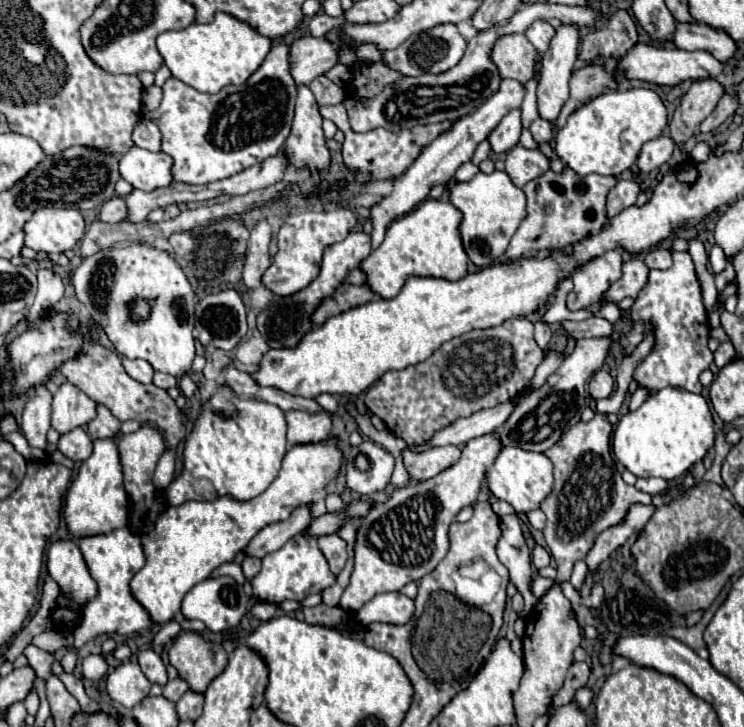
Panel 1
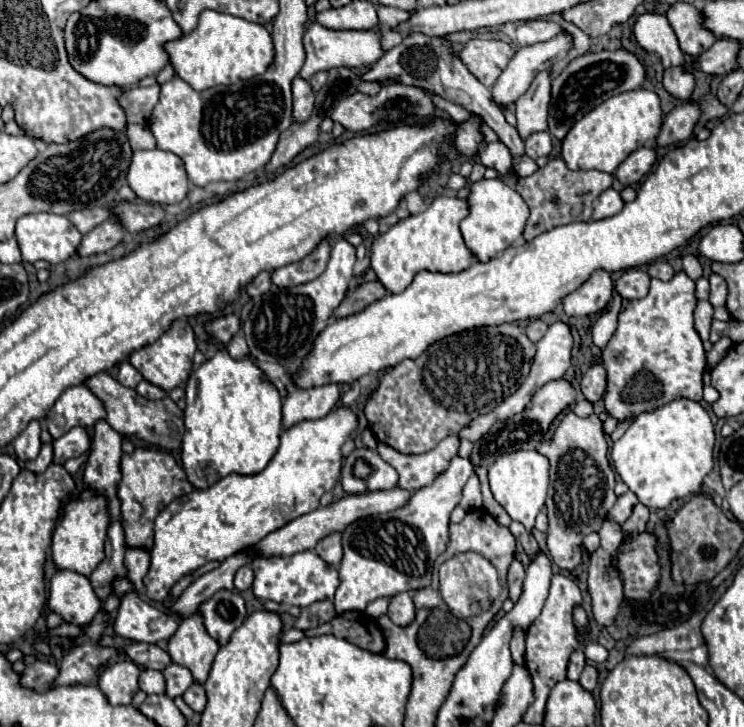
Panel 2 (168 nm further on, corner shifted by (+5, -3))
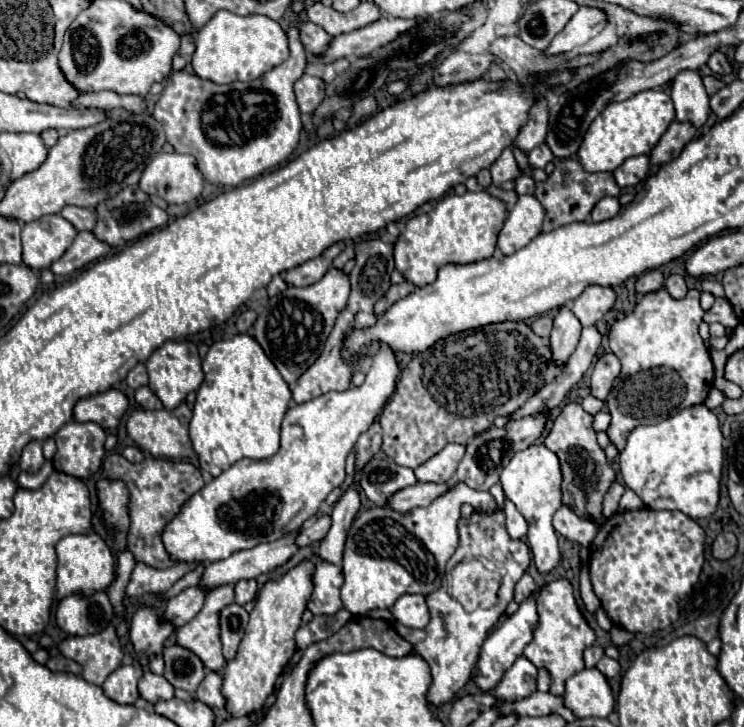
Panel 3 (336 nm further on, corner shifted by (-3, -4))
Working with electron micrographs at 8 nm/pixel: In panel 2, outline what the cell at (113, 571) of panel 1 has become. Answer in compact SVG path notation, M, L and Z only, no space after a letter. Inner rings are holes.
M117 579L117 583L113 583L113 593L121 595L121 605L113 621L113 627L121 637L137 643L159 643L175 633L177 621L141 601L129 579Z

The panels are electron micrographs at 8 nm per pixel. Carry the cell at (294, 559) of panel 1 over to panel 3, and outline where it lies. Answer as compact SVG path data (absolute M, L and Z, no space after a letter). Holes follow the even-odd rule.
M313 558L313 594L307 602L307 608L313 614L335 614L343 604L339 598L339 590L343 586L343 572L339 566Z

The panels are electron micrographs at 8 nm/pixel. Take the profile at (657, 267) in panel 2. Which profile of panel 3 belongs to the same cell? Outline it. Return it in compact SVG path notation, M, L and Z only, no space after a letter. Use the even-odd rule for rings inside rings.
M669 274L669 276L665 278L665 288L669 290L669 294L671 294L673 298L683 298L683 296L687 294L685 280L683 280L683 276L679 276L679 274Z

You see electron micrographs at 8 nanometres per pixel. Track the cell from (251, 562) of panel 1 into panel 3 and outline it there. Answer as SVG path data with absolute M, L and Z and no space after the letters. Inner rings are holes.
M239 580L235 584L235 602L237 604L247 604L253 600L257 594L257 582L255 580Z

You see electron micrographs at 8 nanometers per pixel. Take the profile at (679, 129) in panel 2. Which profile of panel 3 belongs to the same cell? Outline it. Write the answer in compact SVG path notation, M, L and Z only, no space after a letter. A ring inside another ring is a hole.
M673 120L673 124L667 128L665 136L661 136L657 146L653 148L653 152L649 156L651 164L665 164L665 162L677 158L681 148L695 136L697 136L697 128L691 122Z

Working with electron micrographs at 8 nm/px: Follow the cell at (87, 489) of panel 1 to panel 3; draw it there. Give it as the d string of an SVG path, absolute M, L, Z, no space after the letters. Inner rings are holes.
M97 532L69 534L57 542L57 598L65 598L73 592L93 594L95 590L105 590L115 572L115 560L111 548L103 536Z

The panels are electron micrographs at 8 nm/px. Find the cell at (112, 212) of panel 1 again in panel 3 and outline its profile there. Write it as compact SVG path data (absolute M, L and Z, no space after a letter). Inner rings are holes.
M65 206L61 210L61 216L65 216L65 220L69 220L77 230L93 230L97 224L97 214L91 208Z

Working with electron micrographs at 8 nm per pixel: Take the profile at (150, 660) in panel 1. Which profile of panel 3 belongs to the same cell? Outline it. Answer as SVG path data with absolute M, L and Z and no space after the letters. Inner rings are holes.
M149 670L143 672L143 676L139 680L139 694L147 702L155 704L157 700L171 700L173 692L175 692L175 688L163 676L157 676L157 674L149 672Z

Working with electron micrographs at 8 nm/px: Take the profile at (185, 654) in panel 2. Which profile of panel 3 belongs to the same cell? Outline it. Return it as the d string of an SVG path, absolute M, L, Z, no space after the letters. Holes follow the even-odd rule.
M225 584L221 588L213 588L207 598L201 612L177 628L177 644L181 648L189 648L199 660L205 664L205 668L213 672L221 672L225 666L225 658L221 652L221 640L219 640L219 612L223 606L231 604L235 600L233 584Z

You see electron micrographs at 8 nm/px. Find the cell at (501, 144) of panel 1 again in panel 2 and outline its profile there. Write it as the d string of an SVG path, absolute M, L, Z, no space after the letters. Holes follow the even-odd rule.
M497 141L497 143L487 143L485 149L479 151L479 159L481 159L481 163L483 163L485 167L495 169L503 179L509 177L509 173L511 173L511 159L513 159L513 157L511 157L509 149L507 149L501 141Z

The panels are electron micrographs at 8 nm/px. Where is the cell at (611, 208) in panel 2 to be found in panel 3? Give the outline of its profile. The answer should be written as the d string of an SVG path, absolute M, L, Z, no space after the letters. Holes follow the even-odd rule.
M605 196L597 202L597 206L591 212L591 220L593 222L603 222L603 220L611 220L613 216L617 216L617 212L621 210L619 198L615 196Z

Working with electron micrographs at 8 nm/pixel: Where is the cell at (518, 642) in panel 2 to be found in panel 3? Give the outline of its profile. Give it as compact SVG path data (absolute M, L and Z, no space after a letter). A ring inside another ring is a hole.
M519 656L515 664L505 672L501 684L495 688L497 698L519 700L529 696L535 690L535 678L537 678L537 668L525 656Z

